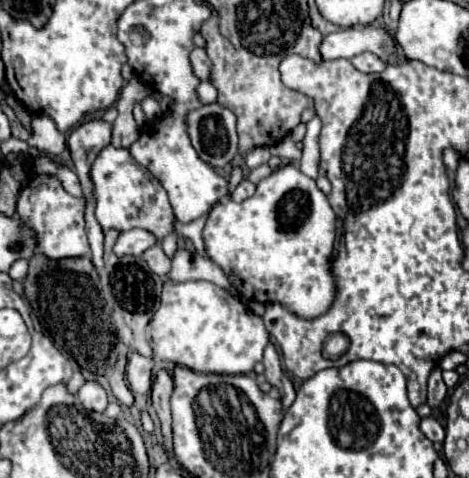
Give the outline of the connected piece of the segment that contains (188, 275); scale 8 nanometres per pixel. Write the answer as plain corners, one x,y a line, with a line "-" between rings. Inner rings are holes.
177,250
169,276
173,282
209,280
209,282
213,282
225,290
231,288
227,276
223,274
223,270
215,262
211,262
199,254
193,254
189,250

